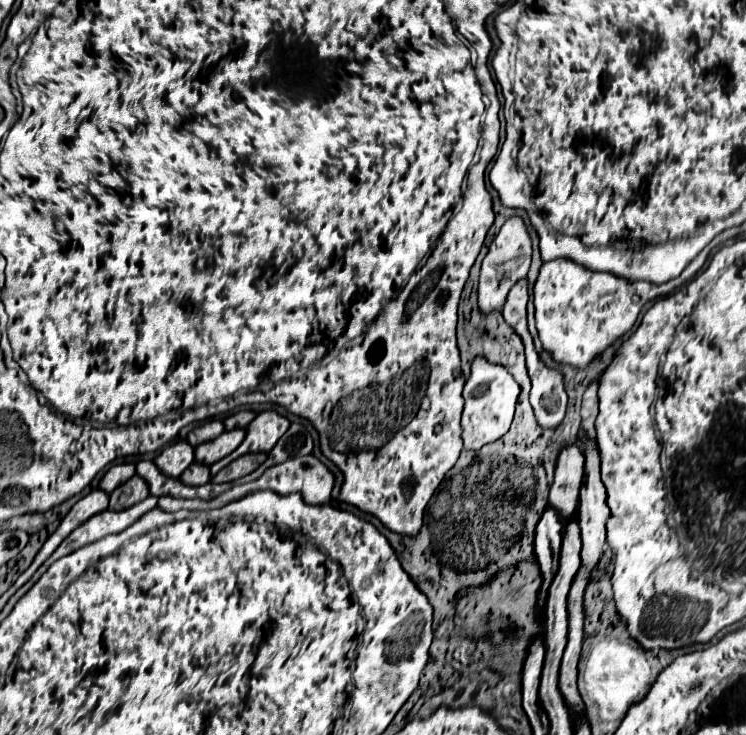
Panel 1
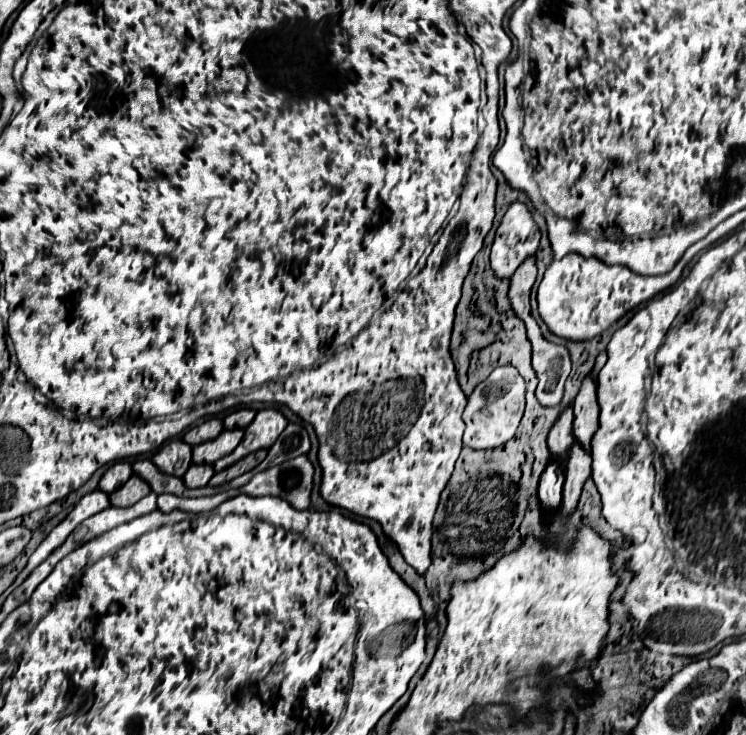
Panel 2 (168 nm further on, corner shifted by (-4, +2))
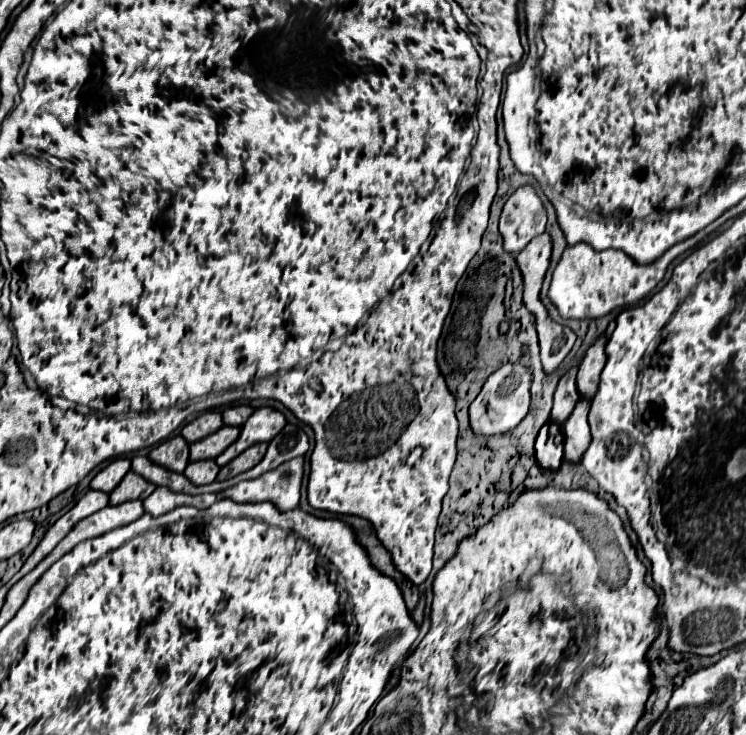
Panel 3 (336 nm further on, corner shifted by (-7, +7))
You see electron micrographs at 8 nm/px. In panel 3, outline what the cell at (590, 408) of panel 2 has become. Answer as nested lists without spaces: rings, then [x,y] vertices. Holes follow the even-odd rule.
[[[600,337],[588,351],[586,351],[586,357],[584,361],[580,363],[578,367],[578,391],[584,399],[592,399],[596,395],[596,389],[598,389],[598,383],[600,383],[600,373],[604,369],[604,363],[606,363],[606,355],[604,355],[604,345],[606,345],[606,339]]]

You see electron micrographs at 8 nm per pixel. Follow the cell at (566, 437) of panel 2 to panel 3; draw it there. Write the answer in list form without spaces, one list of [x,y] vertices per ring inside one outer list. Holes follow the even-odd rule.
[[[576,367],[570,369],[558,383],[554,393],[554,407],[552,407],[552,421],[562,425],[572,415],[572,409],[576,407],[576,401],[580,399],[580,393],[576,389]]]

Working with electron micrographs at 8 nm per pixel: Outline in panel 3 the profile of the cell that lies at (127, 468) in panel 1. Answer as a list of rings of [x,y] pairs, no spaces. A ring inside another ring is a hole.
[[[118,457],[114,459],[108,467],[104,467],[90,483],[92,489],[98,489],[98,491],[104,491],[104,493],[110,493],[120,481],[122,477],[130,471],[130,459],[128,457]]]

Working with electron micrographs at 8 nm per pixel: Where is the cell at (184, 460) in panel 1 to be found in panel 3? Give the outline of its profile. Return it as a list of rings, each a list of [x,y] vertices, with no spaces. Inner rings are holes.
[[[180,435],[172,437],[172,439],[160,443],[158,447],[154,447],[148,457],[166,469],[184,473],[184,469],[188,465],[188,443]]]

